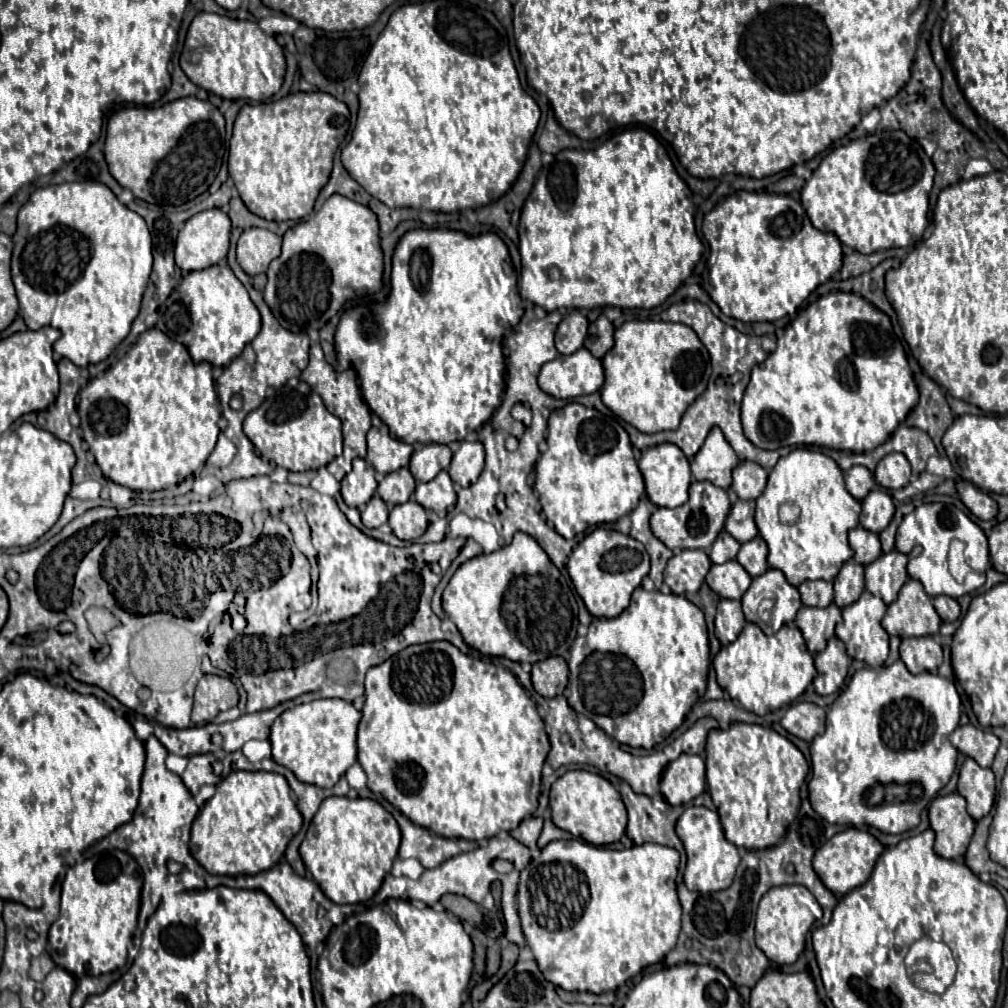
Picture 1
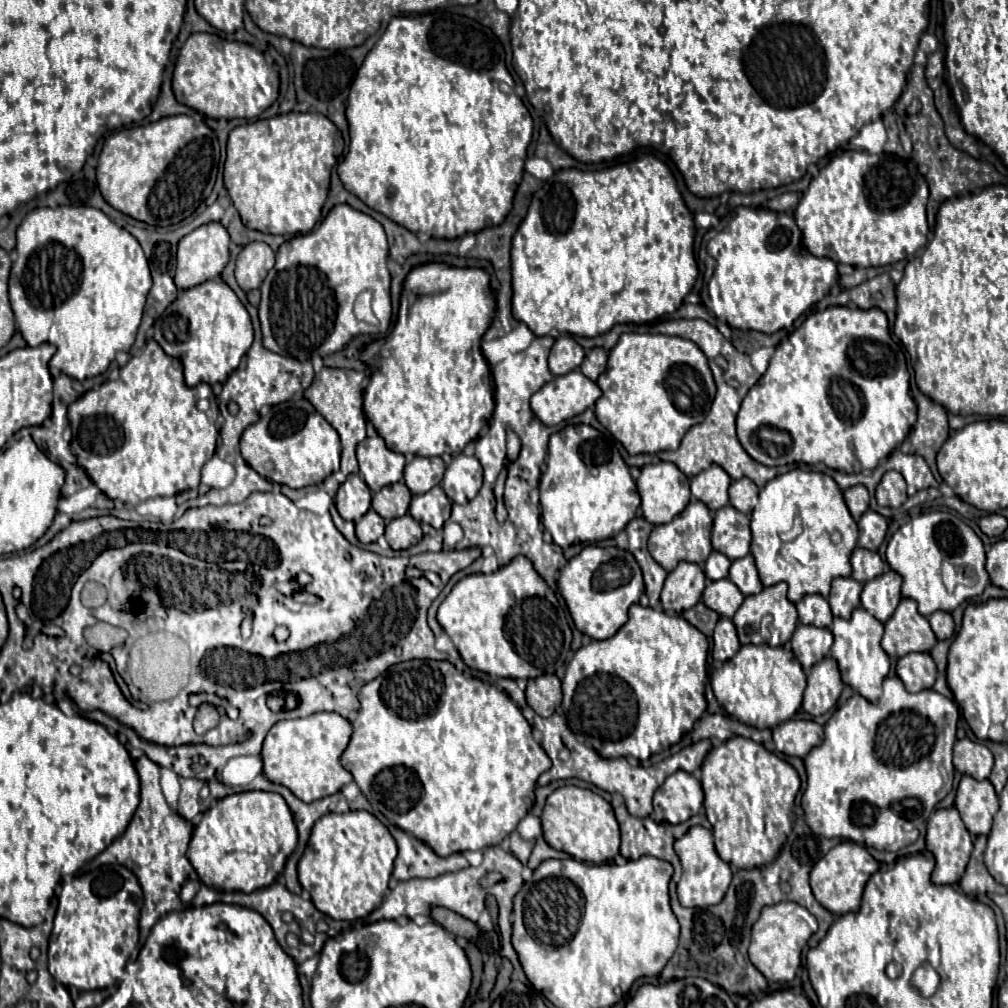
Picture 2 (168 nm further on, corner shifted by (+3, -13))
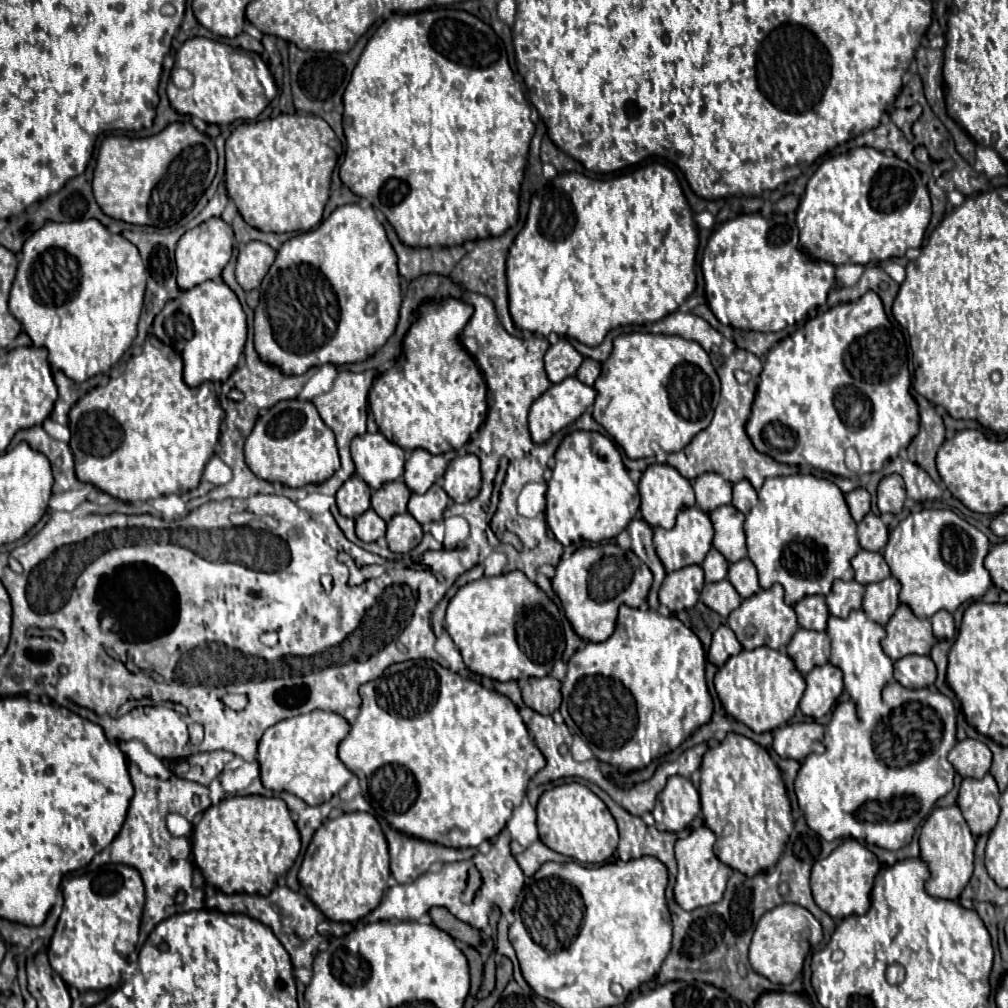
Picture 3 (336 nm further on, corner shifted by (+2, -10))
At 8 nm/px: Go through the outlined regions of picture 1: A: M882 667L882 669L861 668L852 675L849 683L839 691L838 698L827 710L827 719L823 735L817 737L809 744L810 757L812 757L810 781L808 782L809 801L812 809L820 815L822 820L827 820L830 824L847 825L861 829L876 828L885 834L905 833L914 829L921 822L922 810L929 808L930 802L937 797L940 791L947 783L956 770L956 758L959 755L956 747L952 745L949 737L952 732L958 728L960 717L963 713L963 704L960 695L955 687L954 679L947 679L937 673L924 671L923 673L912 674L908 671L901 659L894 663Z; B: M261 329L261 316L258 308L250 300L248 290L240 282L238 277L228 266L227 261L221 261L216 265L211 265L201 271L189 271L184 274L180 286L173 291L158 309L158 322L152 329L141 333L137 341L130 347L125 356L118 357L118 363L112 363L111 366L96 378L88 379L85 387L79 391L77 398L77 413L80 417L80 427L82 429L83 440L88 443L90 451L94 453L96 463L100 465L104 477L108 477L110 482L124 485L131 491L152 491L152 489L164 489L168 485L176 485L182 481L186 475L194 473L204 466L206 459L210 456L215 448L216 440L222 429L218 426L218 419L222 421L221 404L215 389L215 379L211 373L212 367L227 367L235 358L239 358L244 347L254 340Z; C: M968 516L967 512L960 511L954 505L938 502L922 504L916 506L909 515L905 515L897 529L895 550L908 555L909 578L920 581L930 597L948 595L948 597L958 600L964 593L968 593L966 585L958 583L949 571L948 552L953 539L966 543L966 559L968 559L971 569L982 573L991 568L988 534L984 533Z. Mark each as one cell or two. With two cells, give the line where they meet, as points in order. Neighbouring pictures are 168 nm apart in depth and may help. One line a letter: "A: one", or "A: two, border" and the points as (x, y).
A: one
B: two, border (155, 327), (172, 339), (181, 342), (196, 362), (206, 360), (213, 365)
C: one

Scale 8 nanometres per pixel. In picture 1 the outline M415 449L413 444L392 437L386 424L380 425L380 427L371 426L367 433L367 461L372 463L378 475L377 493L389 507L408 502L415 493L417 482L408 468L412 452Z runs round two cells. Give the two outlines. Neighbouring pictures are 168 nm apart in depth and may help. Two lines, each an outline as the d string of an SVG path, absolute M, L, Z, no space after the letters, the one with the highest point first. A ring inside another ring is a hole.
M386 424L371 426L367 433L367 461L370 461L378 477L408 467L416 447L392 437Z
M408 467L378 477L377 493L389 507L408 502L415 493L417 482Z

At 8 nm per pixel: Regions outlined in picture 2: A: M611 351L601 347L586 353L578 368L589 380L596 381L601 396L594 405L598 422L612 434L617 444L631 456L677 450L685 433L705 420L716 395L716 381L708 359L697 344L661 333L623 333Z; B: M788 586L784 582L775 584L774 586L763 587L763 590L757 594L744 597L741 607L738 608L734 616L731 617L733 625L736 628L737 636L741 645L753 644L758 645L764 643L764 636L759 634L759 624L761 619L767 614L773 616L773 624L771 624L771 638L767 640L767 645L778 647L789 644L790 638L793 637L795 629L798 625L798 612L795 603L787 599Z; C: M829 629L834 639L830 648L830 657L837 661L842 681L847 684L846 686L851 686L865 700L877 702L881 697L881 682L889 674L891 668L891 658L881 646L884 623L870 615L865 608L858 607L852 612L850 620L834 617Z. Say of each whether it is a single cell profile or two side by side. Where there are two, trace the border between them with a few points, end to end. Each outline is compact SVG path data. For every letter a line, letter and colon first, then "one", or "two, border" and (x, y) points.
A: two, border (608, 351), (605, 369), (596, 380)
B: one
C: one

